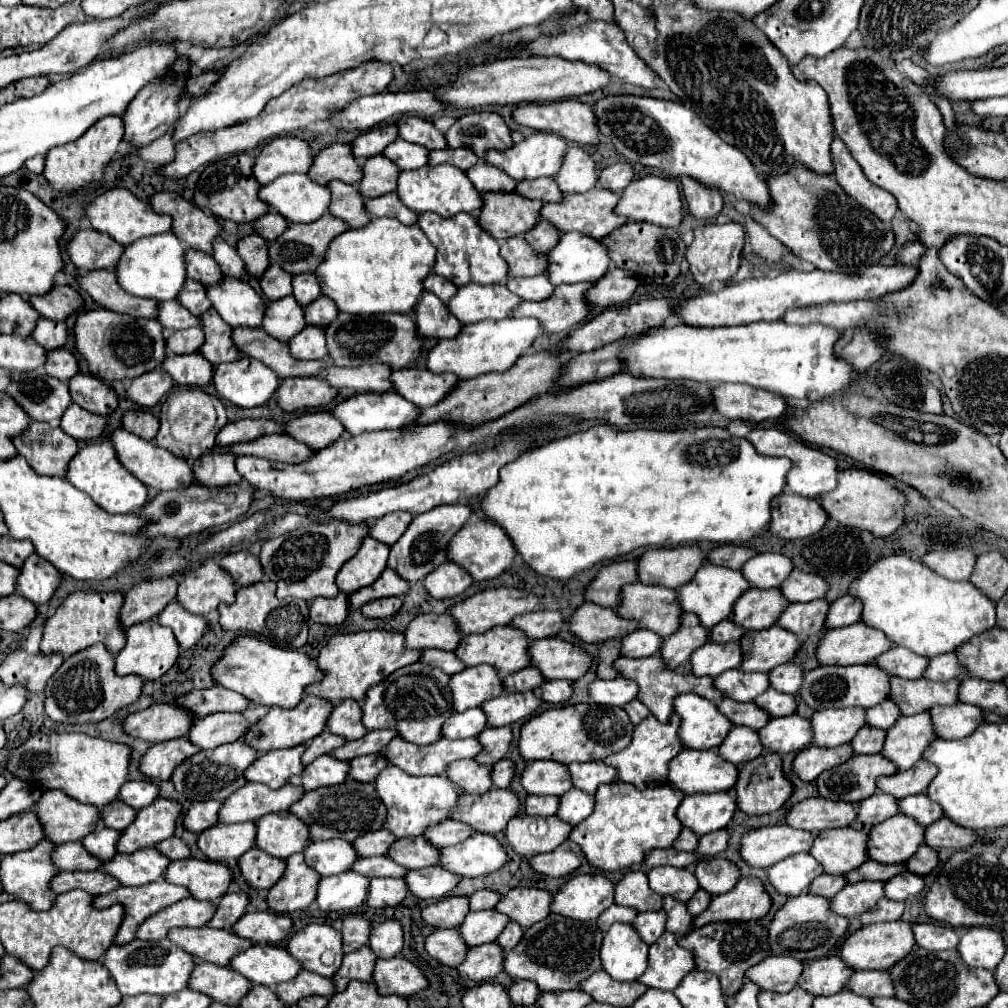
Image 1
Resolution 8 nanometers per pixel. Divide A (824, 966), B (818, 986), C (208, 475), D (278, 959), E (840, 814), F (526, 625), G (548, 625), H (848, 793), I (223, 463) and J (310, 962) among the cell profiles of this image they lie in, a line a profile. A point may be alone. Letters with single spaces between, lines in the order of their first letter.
A B
C I
D
E
F G
H
J

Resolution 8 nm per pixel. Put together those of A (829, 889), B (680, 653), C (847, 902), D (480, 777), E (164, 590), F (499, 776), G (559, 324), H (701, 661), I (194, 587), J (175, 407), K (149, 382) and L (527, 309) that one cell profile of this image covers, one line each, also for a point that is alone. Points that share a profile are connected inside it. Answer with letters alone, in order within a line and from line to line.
A
B
C
D
E
F
G L
H
I
J
K

